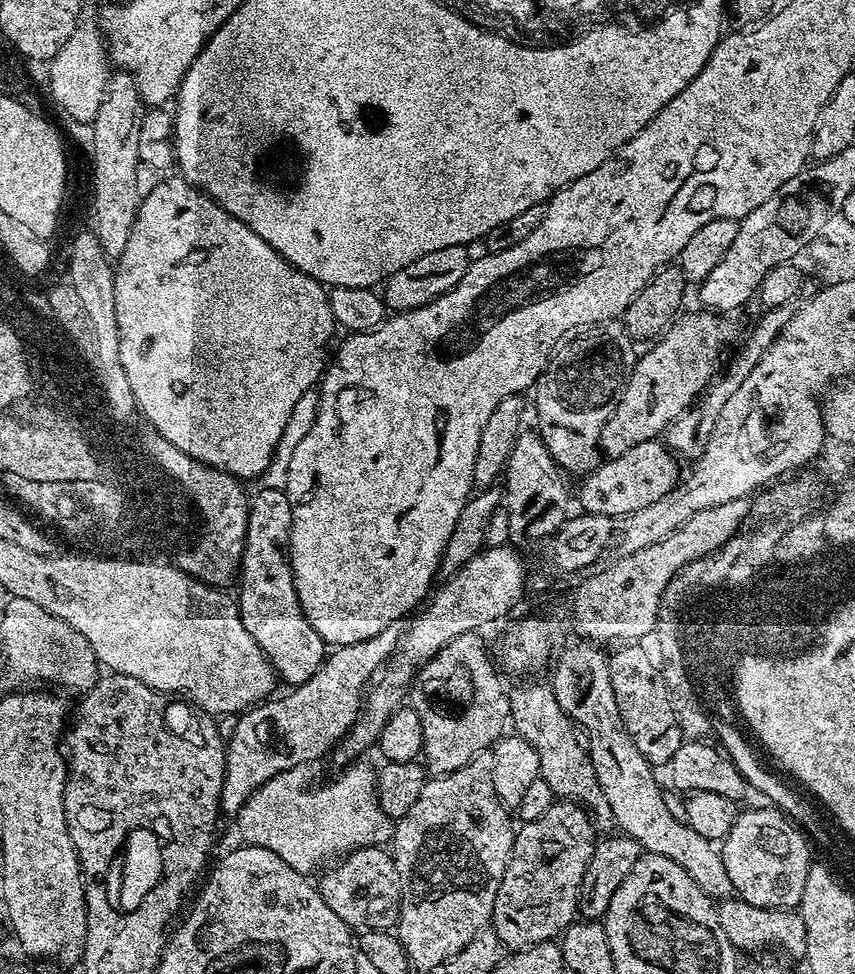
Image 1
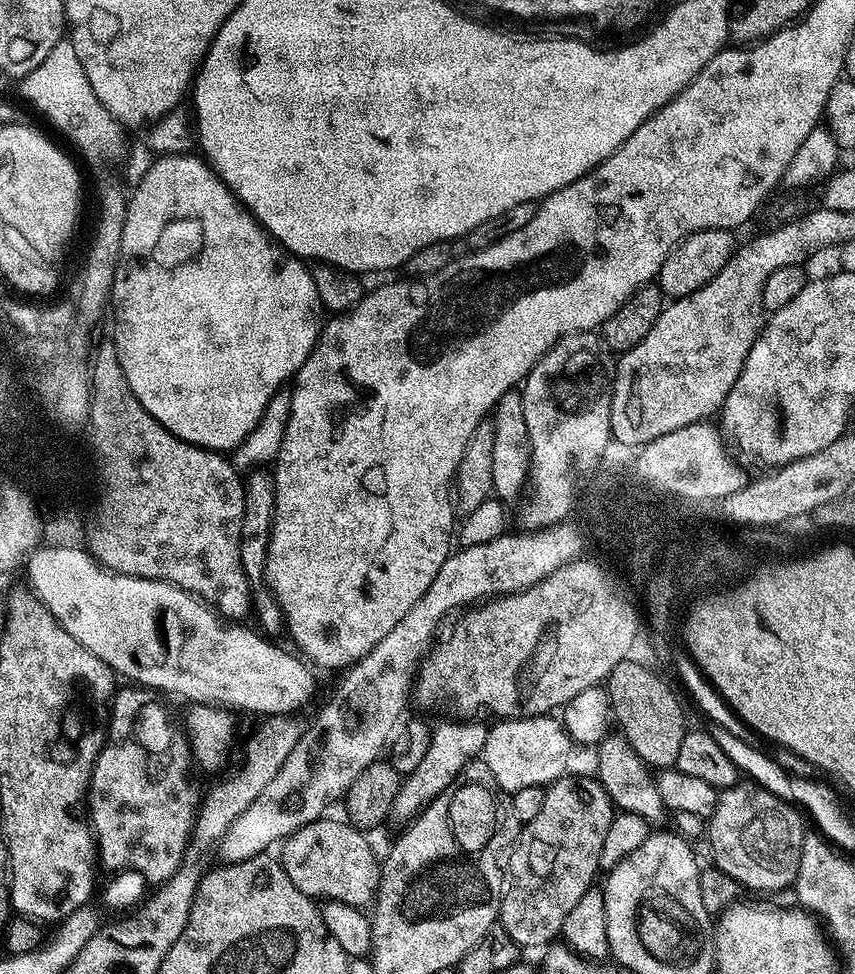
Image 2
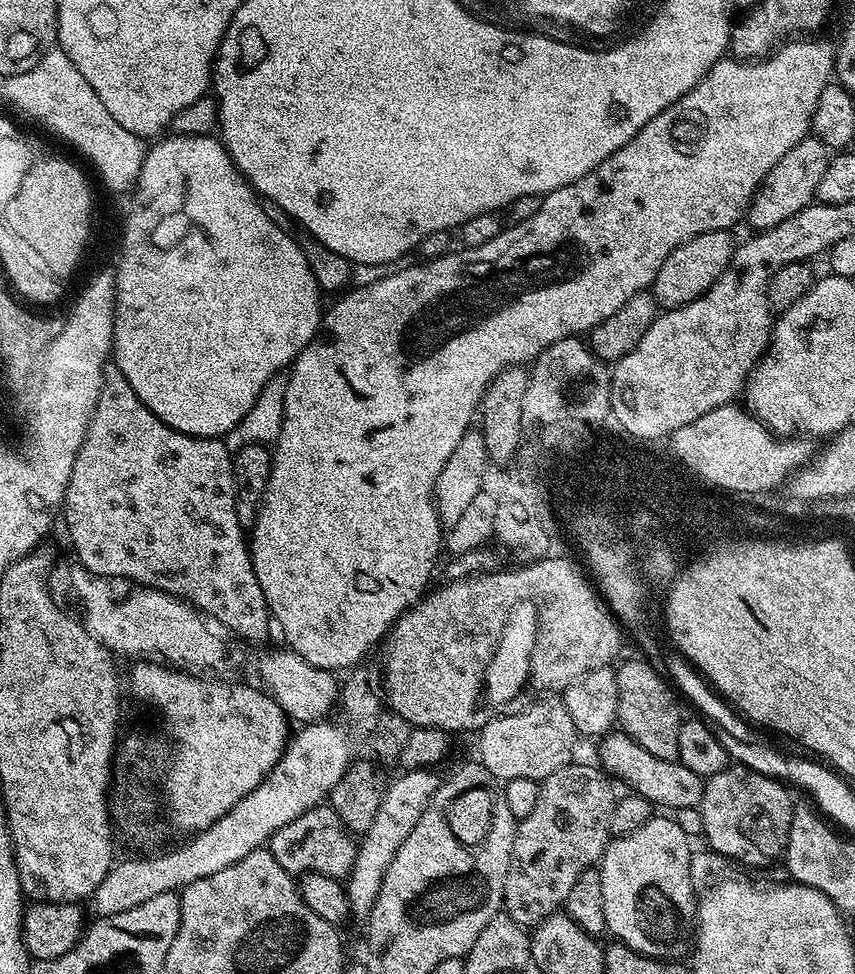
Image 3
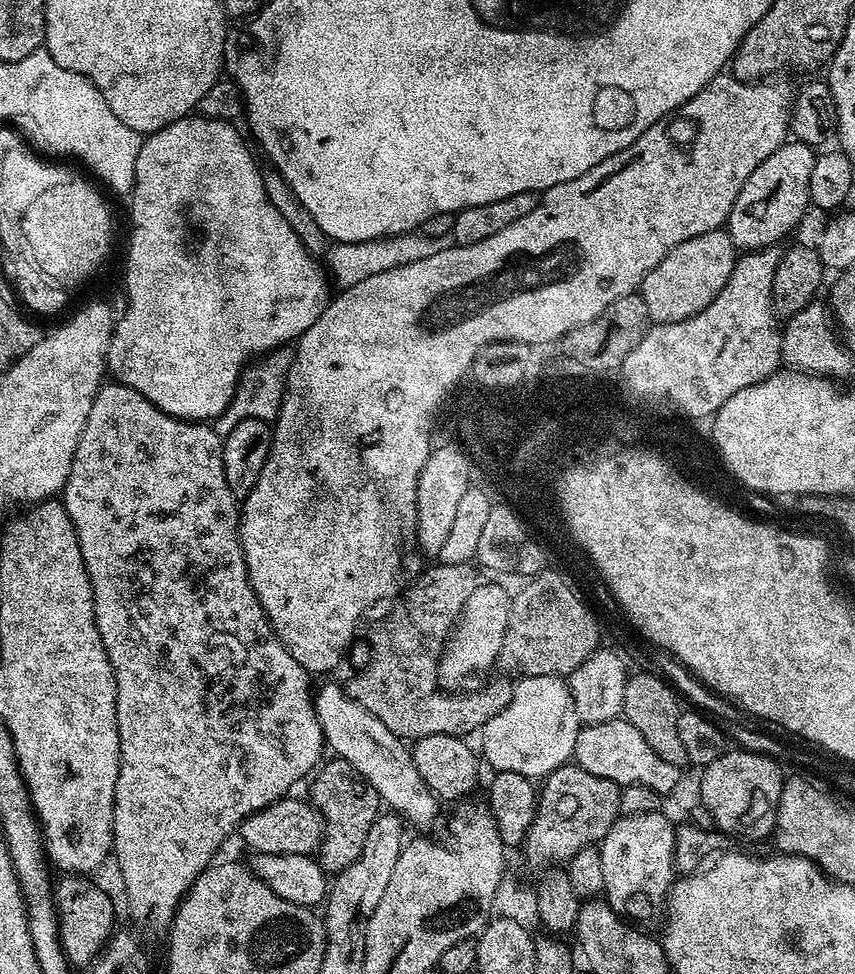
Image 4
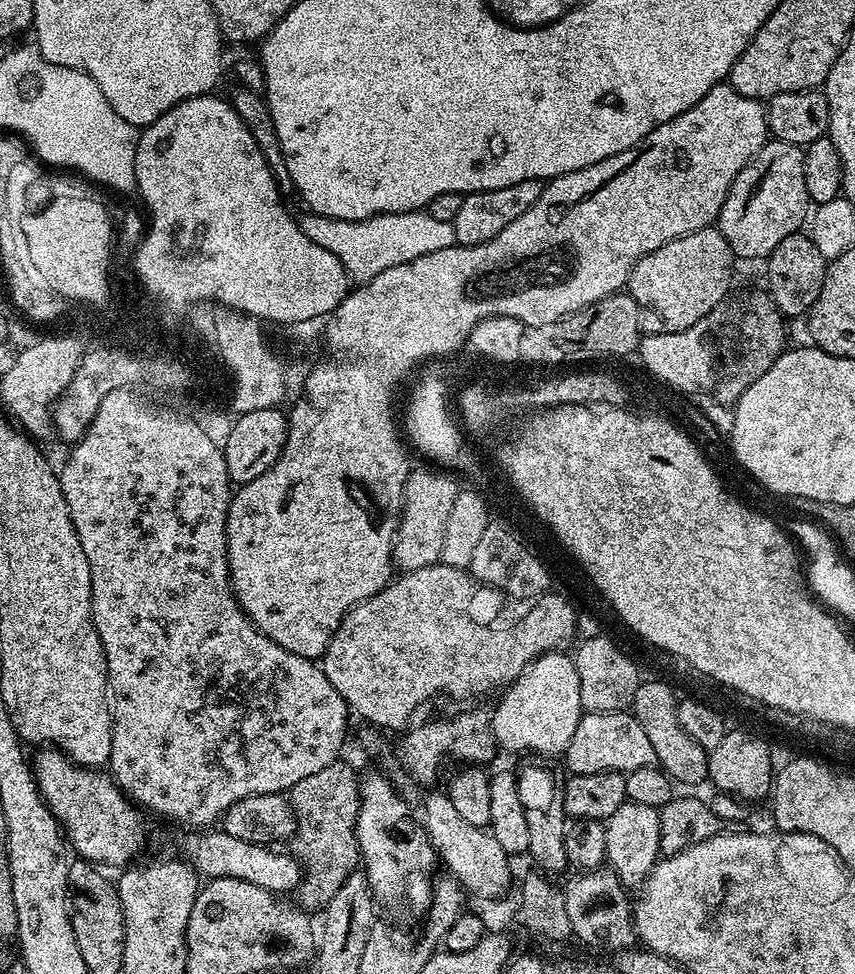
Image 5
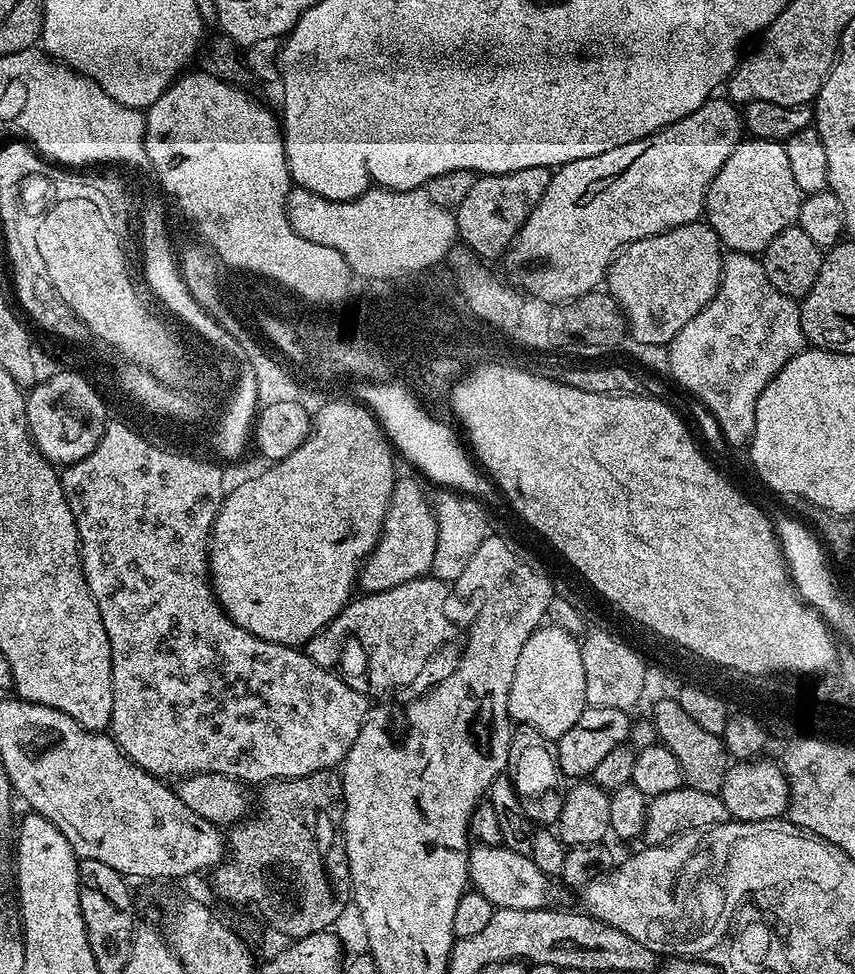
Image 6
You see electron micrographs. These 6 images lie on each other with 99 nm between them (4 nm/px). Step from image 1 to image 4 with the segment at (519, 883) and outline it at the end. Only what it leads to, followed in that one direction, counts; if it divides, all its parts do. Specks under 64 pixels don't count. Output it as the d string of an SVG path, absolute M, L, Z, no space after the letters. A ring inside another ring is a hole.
M572 762L543 777L534 822L522 845L529 866L539 870L547 869L549 865L564 866L583 848L599 845L610 826L621 817L620 790L621 785L610 782L610 778L598 778L598 774L590 774Z

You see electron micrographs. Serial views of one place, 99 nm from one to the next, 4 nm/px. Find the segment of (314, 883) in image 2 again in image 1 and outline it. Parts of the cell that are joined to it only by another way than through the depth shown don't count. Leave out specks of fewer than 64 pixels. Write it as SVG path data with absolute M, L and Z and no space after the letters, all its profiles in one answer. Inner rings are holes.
M380 846L354 848L336 862L333 868L325 867L319 873L322 902L326 902L326 906L330 906L330 910L334 910L334 914L338 914L349 929L369 932L395 929L400 918L400 887L391 855Z

